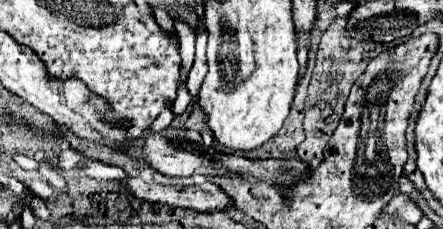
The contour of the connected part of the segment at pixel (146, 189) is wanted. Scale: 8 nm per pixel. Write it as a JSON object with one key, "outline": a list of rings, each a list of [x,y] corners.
{"outline":[[[126,178],[130,192],[146,202],[160,202],[160,204],[172,204],[172,206],[180,206],[180,208],[190,208],[196,212],[226,212],[234,206],[230,206],[230,198],[226,198],[226,194],[222,194],[222,190],[218,190],[218,184],[204,180],[200,184],[194,186],[162,186],[156,182],[144,182],[142,178]]]}

